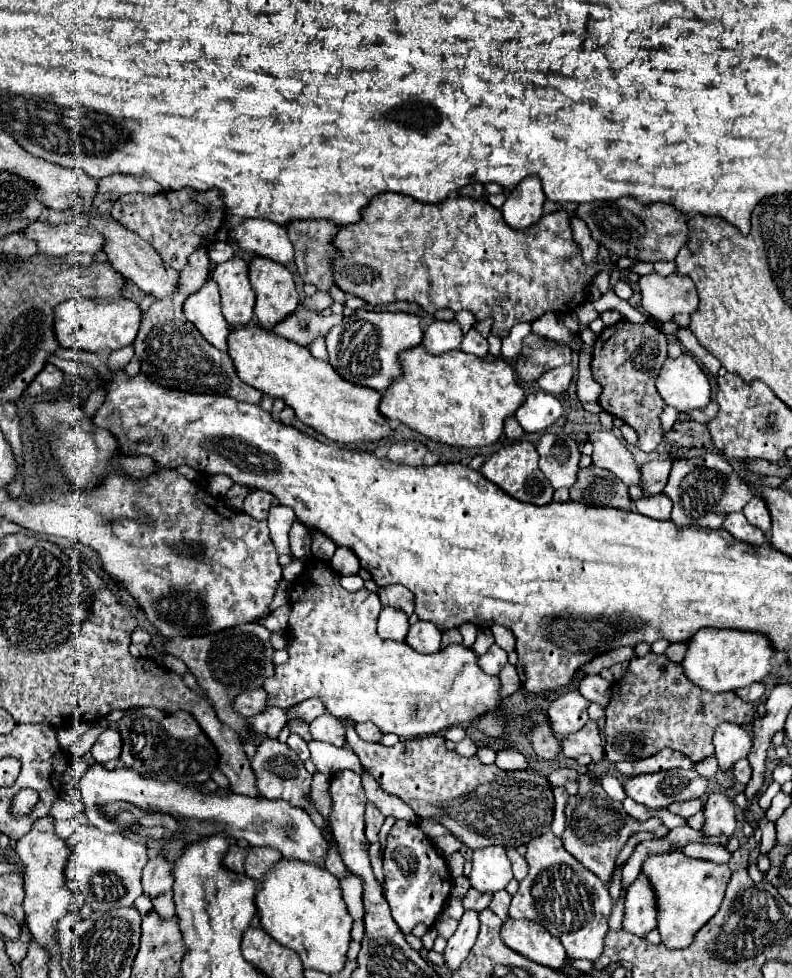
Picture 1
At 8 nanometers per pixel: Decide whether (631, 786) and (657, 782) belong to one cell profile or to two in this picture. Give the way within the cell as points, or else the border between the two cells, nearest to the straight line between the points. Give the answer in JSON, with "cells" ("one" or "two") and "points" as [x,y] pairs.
{"cells":"one","points":[[644,783]]}

